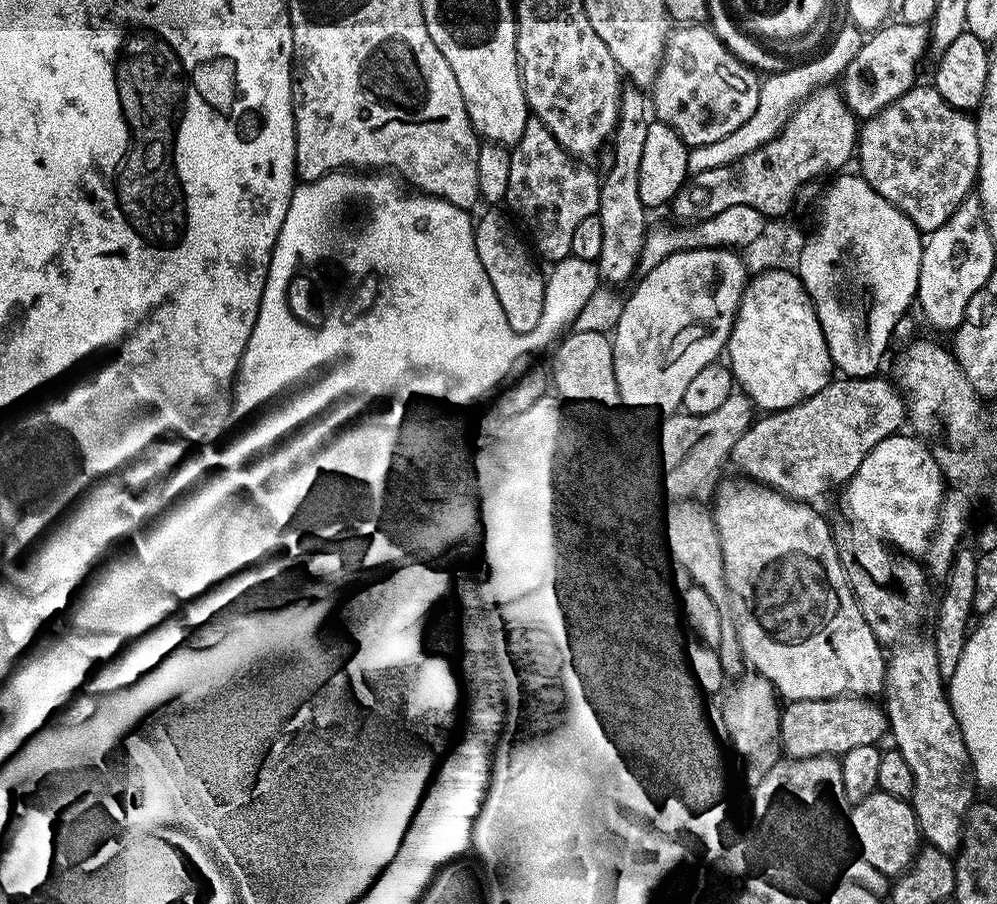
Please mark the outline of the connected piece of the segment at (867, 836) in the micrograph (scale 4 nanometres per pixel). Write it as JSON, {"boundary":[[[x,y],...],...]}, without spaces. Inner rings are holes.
{"boundary":[[[877,790],[859,801],[851,813],[850,827],[858,852],[860,848],[859,855],[889,878],[907,872],[922,847],[920,819],[916,816],[915,807],[907,800],[894,798],[894,794]]]}

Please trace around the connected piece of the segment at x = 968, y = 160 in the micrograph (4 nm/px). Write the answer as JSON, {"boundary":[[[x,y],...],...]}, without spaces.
{"boundary":[[[913,86],[906,94],[889,100],[879,112],[872,113],[859,125],[854,156],[857,161],[860,159],[858,172],[864,181],[874,186],[886,202],[902,210],[902,214],[906,214],[921,233],[927,234],[945,224],[950,214],[954,214],[954,210],[973,191],[980,163],[975,119],[960,108],[952,108],[950,102],[938,94],[936,87],[920,87]]]}

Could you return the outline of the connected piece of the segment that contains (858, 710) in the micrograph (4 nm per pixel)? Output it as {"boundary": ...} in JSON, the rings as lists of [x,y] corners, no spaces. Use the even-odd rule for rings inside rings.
{"boundary":[[[863,696],[793,701],[783,709],[783,751],[791,759],[843,756],[855,747],[877,745],[889,733],[887,711],[877,701]]]}

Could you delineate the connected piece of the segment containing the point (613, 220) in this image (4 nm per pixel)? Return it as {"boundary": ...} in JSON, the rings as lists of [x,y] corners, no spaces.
{"boundary":[[[624,86],[620,90],[620,105],[618,106],[618,122],[616,130],[610,137],[612,148],[612,165],[608,173],[603,173],[600,182],[600,211],[598,213],[602,222],[602,250],[598,257],[601,281],[624,280],[632,271],[636,272],[642,254],[644,236],[650,227],[647,220],[646,209],[642,198],[638,198],[638,165],[642,162],[642,150],[646,147],[646,130],[650,123],[650,100],[641,89],[635,86]]]}

